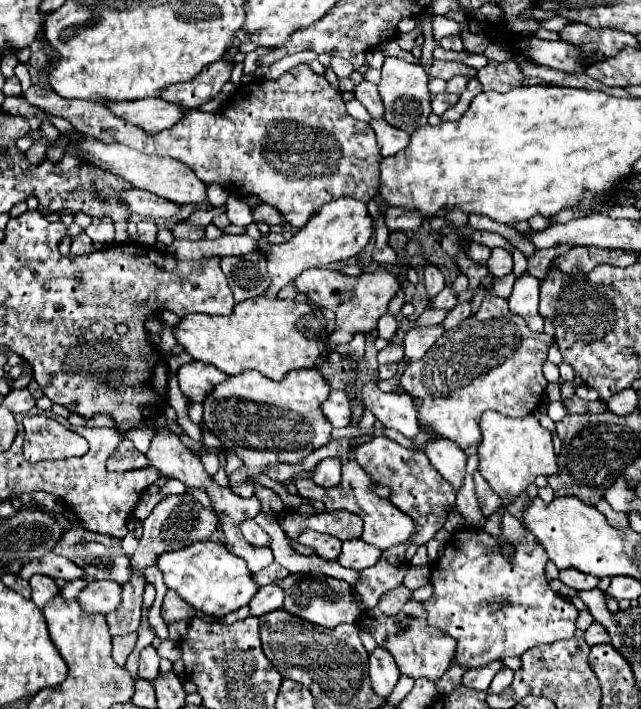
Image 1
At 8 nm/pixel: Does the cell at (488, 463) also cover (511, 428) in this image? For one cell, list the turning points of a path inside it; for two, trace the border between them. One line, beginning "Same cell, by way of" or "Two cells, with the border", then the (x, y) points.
Same cell, by way of (509, 444)

